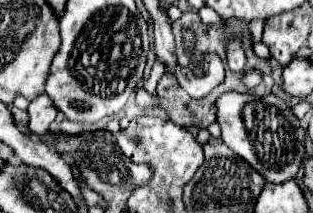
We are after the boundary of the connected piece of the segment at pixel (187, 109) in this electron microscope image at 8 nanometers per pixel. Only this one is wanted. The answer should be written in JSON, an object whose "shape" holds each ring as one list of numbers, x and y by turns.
{"shape":[[226,71,224,83,214,88,204,99,192,99,188,93,184,93,174,75,164,75,158,81,160,107,168,113,170,121,180,127,208,127,216,121,216,99,226,91,238,89,244,89,244,85,240,83,240,73,232,71]]}

